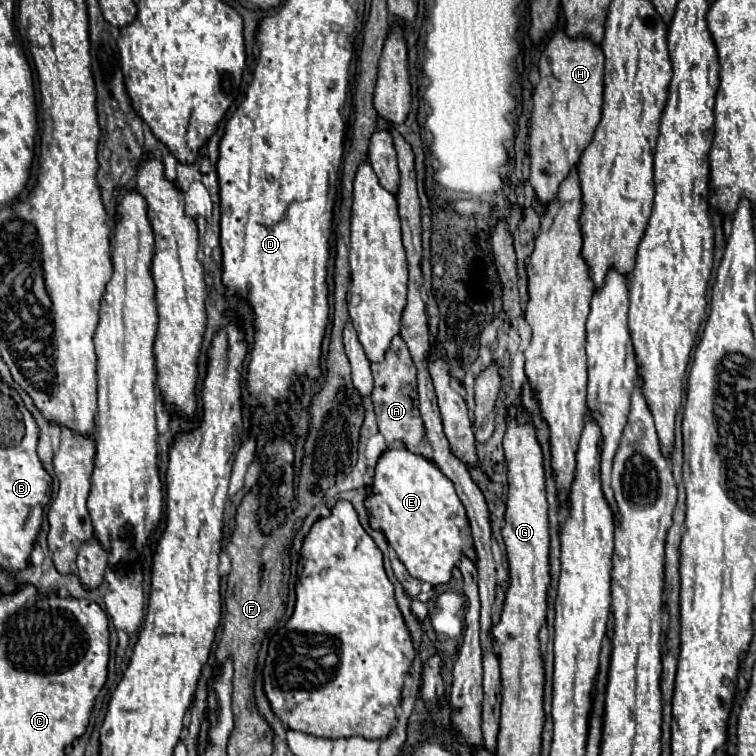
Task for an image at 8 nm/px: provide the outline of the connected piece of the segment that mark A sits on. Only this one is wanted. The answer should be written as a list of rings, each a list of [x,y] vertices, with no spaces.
[[[400,336],[392,338],[390,348],[384,354],[382,362],[374,362],[372,366],[372,376],[374,376],[374,392],[372,392],[372,402],[374,402],[374,412],[376,412],[376,424],[380,434],[386,440],[386,448],[394,444],[402,444],[408,448],[418,448],[424,446],[426,432],[422,426],[422,416],[418,410],[418,392],[416,392],[416,368],[412,364],[408,346]]]

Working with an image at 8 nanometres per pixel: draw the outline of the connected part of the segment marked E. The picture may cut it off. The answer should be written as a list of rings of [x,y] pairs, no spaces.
[[[386,450],[376,464],[374,484],[368,488],[368,494],[370,496],[366,500],[366,508],[370,512],[372,528],[384,532],[388,544],[394,548],[412,578],[428,582],[432,586],[448,584],[452,570],[462,556],[476,564],[476,550],[466,510],[454,490],[454,484],[440,472],[440,468],[432,460],[424,460],[410,450]]]

